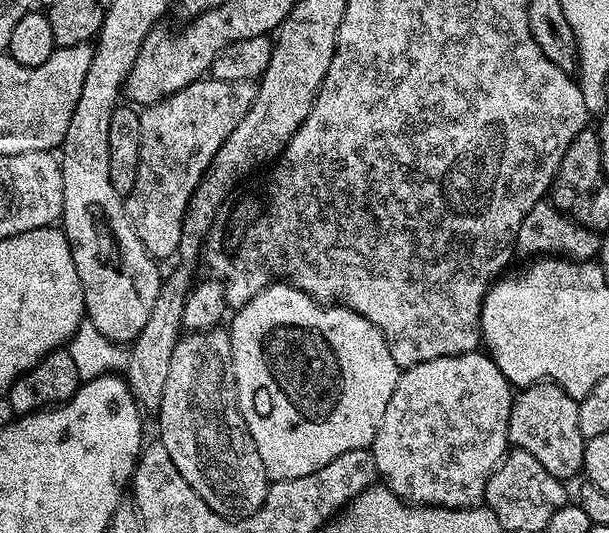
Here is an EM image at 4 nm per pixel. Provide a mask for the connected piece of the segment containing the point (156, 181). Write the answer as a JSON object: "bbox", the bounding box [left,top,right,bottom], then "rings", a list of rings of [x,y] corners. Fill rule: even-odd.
{"bbox":[124,77,257,261],"rings":[[[203,77],[141,108],[140,169],[136,169],[136,185],[132,185],[132,193],[125,196],[124,202],[136,237],[140,237],[152,258],[165,261],[177,256],[184,213],[192,193],[212,165],[220,145],[228,141],[228,133],[244,121],[244,113],[256,101],[257,92],[257,82],[252,79],[220,81]]]}

